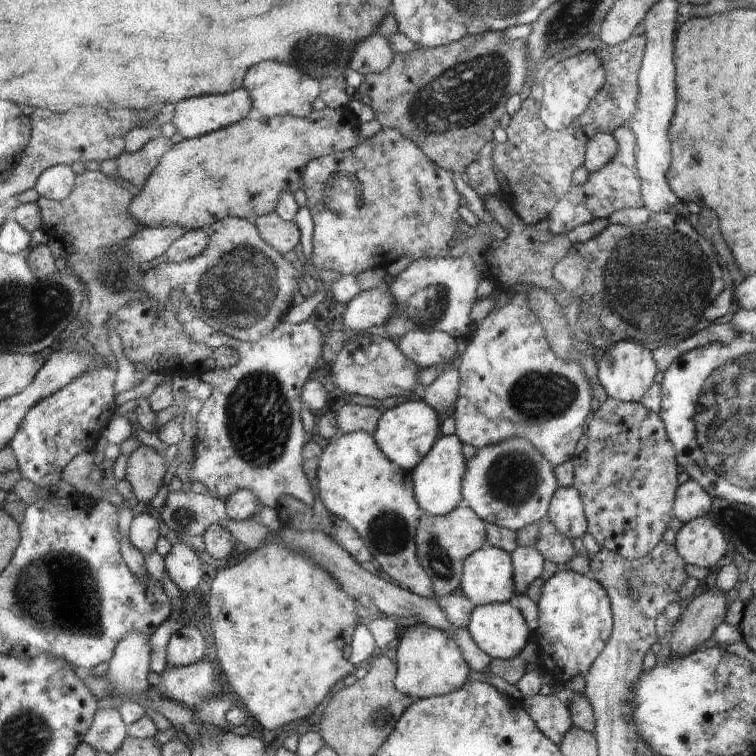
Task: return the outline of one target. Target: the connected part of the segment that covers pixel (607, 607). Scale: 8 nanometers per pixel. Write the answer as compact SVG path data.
M561 568L542 584L541 596L537 602L539 623L536 630L536 644L539 652L538 665L543 673L548 673L556 684L573 679L574 676L586 676L591 664L604 650L613 629L611 602L604 588L590 574L580 574Z

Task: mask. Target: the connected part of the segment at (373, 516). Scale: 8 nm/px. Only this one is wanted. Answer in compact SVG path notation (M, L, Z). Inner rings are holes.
M366 431L339 434L323 450L317 472L317 483L319 497L325 507L337 517L353 525L364 544L373 553L374 562L378 568L382 568L382 571L384 570L394 582L398 582L401 587L418 596L435 598L432 578L429 573L422 570L417 557L416 531L423 510L420 510L413 489L413 471L400 468L391 461L381 451L374 437Z

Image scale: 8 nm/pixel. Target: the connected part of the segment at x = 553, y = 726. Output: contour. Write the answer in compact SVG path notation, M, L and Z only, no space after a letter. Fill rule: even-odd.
M540 693L522 700L523 707L529 712L532 720L555 745L570 731L568 708L556 698L556 694L544 696Z

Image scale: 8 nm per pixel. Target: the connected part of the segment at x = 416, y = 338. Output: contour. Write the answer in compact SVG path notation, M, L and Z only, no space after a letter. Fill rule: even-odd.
M410 331L402 335L398 348L401 349L410 360L413 360L418 368L441 367L442 363L449 363L450 359L456 358L457 339L444 331Z

